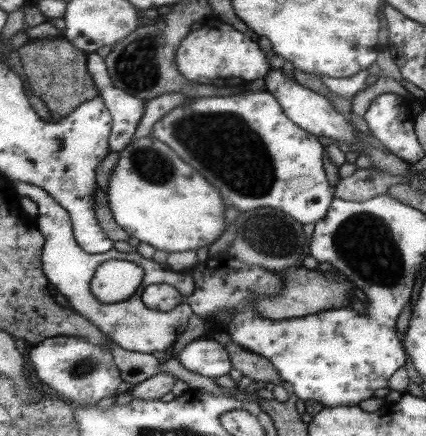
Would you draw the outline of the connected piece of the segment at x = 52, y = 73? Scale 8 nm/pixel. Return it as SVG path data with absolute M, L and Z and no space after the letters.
M64 36L32 40L24 44L20 50L20 64L24 70L24 78L28 82L30 94L44 100L50 114L58 114L60 118L74 112L80 104L94 100L98 96L96 80L88 72L88 54L68 42Z

